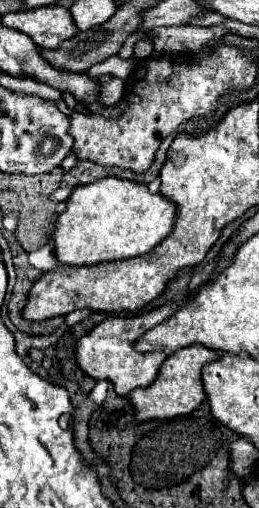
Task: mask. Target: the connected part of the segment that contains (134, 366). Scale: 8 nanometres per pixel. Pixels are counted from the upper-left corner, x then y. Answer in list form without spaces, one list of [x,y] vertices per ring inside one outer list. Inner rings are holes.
[[[185,301],[171,303],[171,305],[163,305],[163,307],[157,307],[157,309],[149,311],[149,313],[143,313],[143,315],[109,317],[109,319],[101,321],[99,325],[95,325],[87,335],[83,335],[83,337],[75,343],[75,359],[77,359],[77,365],[79,365],[89,377],[93,377],[95,381],[101,381],[101,379],[111,381],[113,387],[115,387],[115,391],[117,391],[117,395],[123,395],[123,397],[129,395],[133,389],[151,385],[151,383],[155,381],[155,375],[159,373],[159,367],[161,367],[161,363],[165,361],[167,355],[165,355],[165,353],[159,353],[159,351],[157,351],[157,353],[135,353],[135,351],[133,351],[133,343],[135,343],[137,337],[141,337],[149,327],[155,327],[157,323],[161,323],[163,319],[167,319],[167,317],[171,315],[171,311],[177,309],[181,303],[185,303]]]

